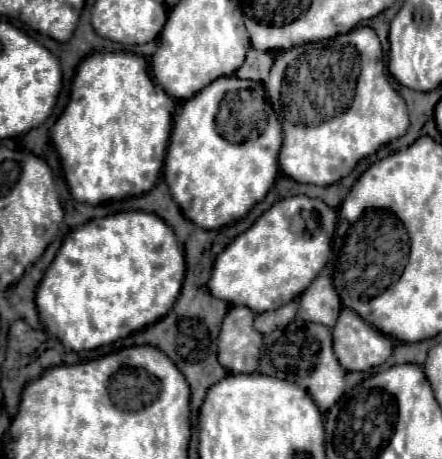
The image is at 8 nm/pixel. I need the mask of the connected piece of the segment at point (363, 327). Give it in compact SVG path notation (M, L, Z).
M344 308L340 312L338 324L334 326L334 352L340 360L340 364L344 366L344 370L368 370L372 366L382 364L390 354L392 354L392 342L388 336L378 336L380 332L376 328L372 328L370 324L366 324L354 310Z

